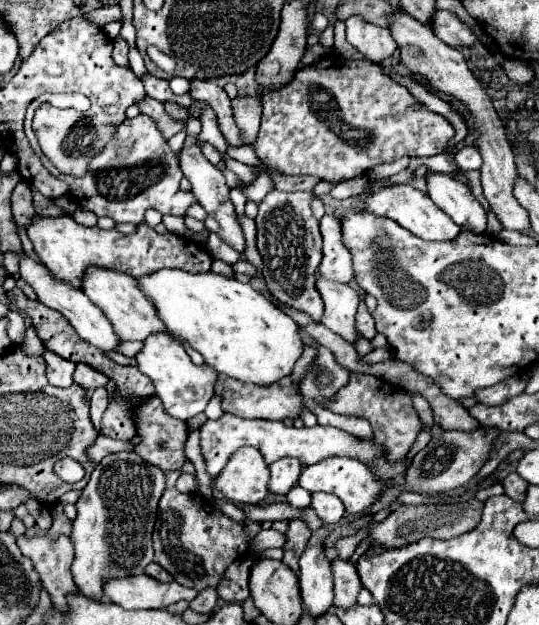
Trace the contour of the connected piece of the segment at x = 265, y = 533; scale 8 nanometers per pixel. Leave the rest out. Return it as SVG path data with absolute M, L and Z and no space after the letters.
M270 528L270 530L262 530L262 532L252 540L252 550L254 550L256 554L260 554L260 552L264 552L264 550L268 550L268 548L282 548L284 542L286 542L286 536Z

